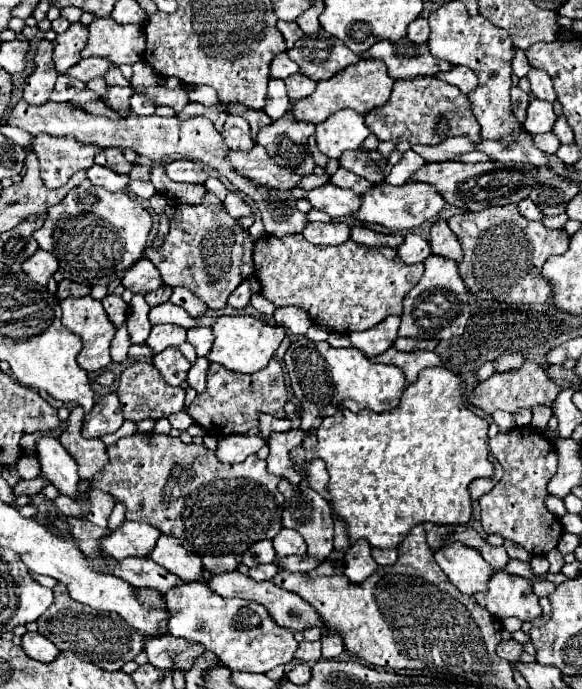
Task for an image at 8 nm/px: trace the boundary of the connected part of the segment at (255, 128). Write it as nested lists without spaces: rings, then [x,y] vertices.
[[[231,104],[229,106],[229,112],[231,114],[237,114],[237,116],[243,116],[249,124],[251,124],[251,134],[253,138],[257,138],[257,132],[263,128],[263,126],[269,126],[273,120],[263,112],[263,110],[251,110],[251,108],[245,108],[241,104]]]

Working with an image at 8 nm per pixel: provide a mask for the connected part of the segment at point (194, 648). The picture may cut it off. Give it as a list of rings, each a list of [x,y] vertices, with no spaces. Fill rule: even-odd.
[[[191,642],[191,646],[183,652],[179,652],[177,656],[173,656],[173,670],[179,670],[179,672],[189,672],[189,668],[193,668],[195,660],[205,652],[205,646],[203,644],[197,644],[197,642]]]

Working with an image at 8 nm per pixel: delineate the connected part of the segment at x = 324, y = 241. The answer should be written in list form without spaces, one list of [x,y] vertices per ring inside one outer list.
[[[309,222],[303,236],[307,242],[317,246],[337,246],[349,240],[351,228],[347,222],[333,222],[333,224]]]

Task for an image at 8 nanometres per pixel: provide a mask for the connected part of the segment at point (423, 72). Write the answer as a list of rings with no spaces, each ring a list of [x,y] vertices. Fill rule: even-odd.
[[[403,38],[397,44],[391,44],[389,40],[377,42],[369,52],[363,54],[363,58],[381,58],[385,60],[389,68],[389,76],[395,80],[413,80],[417,76],[435,76],[439,72],[447,72],[453,68],[453,64],[433,58],[429,52],[429,46],[417,46],[411,40]]]

